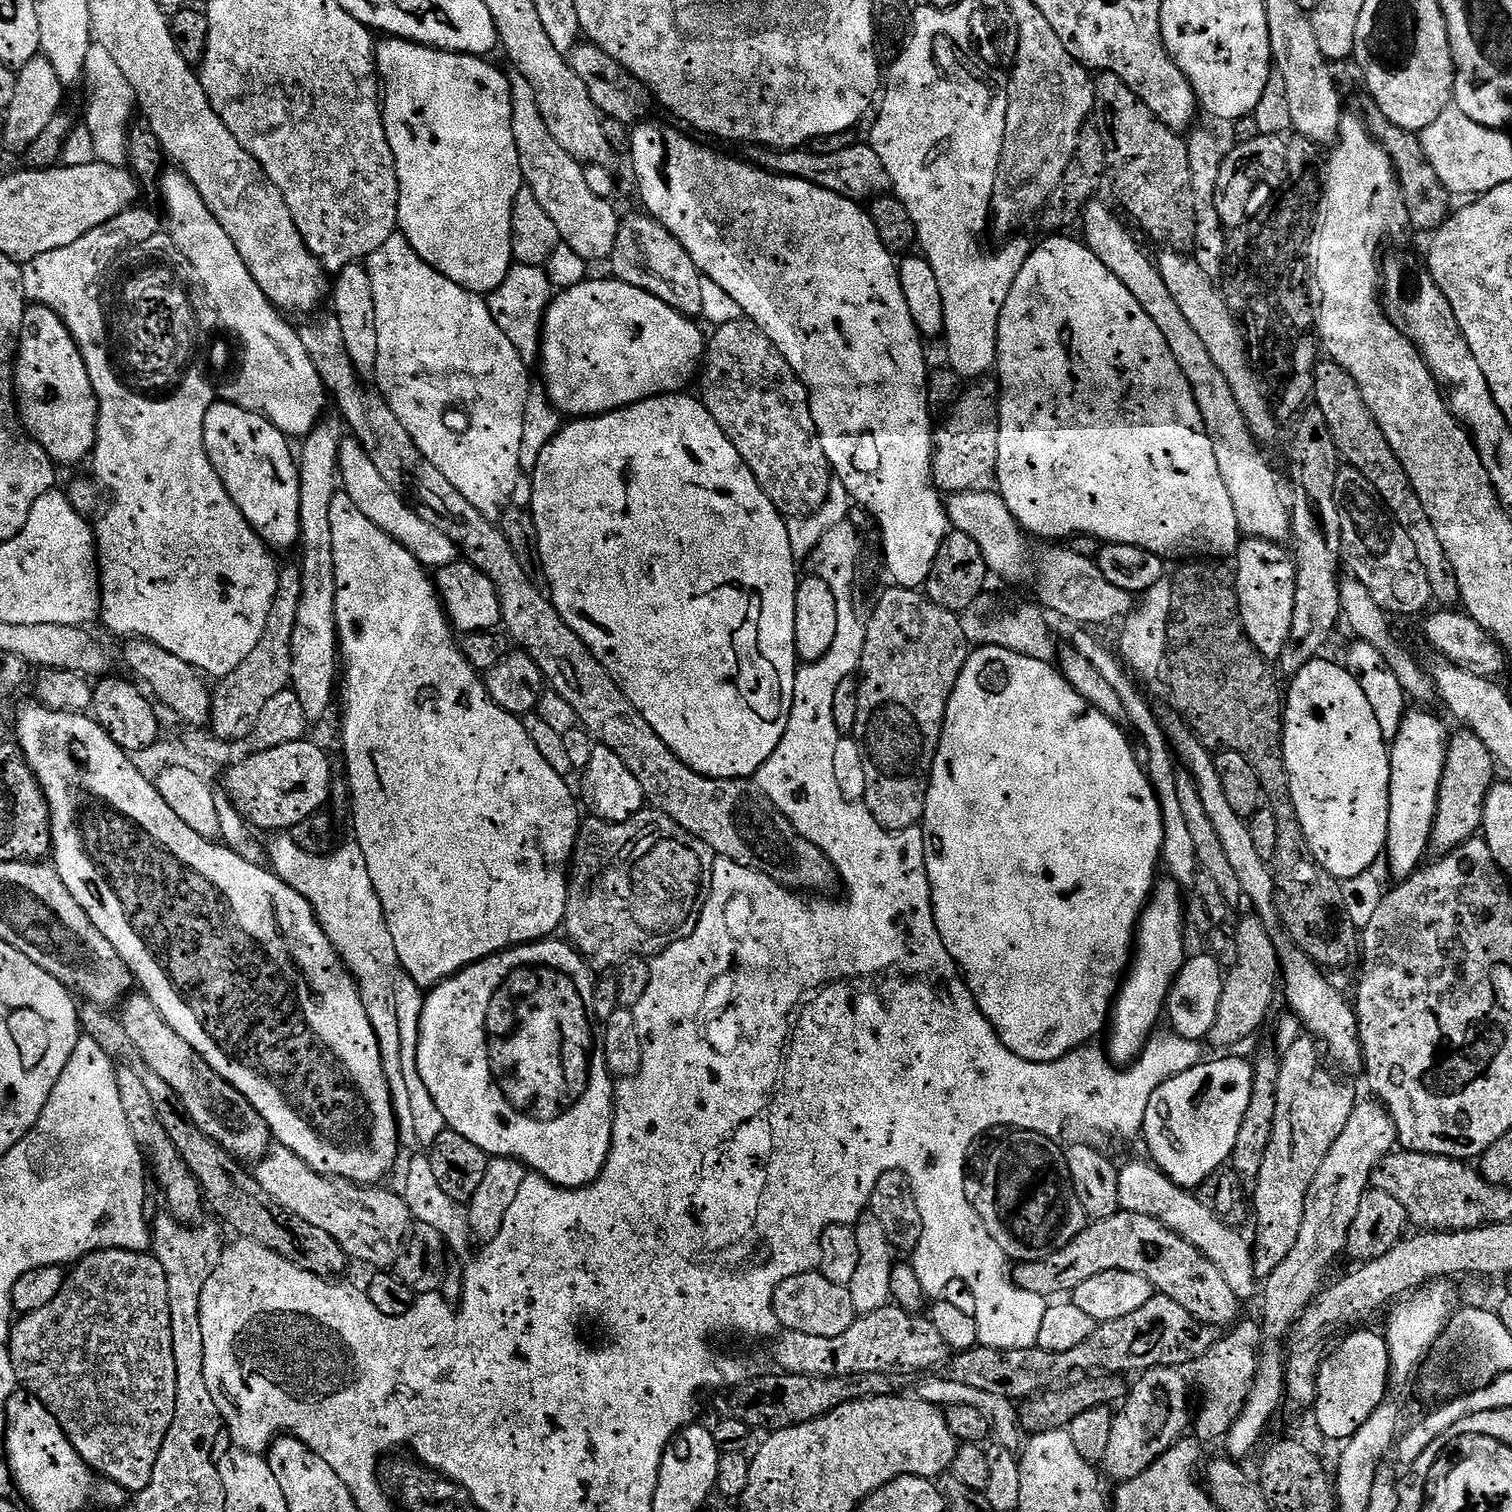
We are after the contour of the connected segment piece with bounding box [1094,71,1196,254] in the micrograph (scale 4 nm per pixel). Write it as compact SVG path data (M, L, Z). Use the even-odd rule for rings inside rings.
M1101 71L1095 77L1094 98L1094 126L1106 142L1110 188L1112 184L1121 206L1164 244L1160 246L1191 253L1196 246L1196 211L1185 137L1170 131L1112 72Z

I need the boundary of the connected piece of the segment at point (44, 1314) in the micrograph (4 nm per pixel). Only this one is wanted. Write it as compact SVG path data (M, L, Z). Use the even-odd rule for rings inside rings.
M105 1248L102 1252L89 1252L83 1260L76 1261L71 1271L65 1275L62 1290L58 1290L54 1302L49 1302L48 1305L42 1306L42 1310L25 1312L19 1319L13 1323L12 1334L8 1337L7 1343L8 1353L12 1359L14 1374L16 1375L19 1387L27 1392L28 1395L39 1398L46 1406L46 1410L50 1410L50 1414L54 1414L58 1426L62 1426L62 1430L68 1435L70 1442L74 1446L74 1450L92 1468L93 1472L99 1474L105 1481L112 1481L120 1485L128 1494L138 1494L142 1490L146 1490L146 1486L150 1486L150 1478L154 1478L154 1466L158 1462L158 1454L161 1453L162 1442L166 1442L166 1430L170 1430L170 1422L174 1422L176 1395L178 1394L178 1370L174 1370L174 1338L170 1334L170 1294L166 1294L166 1270L162 1270L162 1262L158 1262L158 1258L148 1252L131 1252L130 1250L122 1250L121 1248Z

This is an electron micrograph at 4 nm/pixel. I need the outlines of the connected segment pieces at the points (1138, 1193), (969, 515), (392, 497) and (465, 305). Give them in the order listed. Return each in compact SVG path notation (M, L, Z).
M1151 1162L1128 1164L1125 1168L1121 1167L1119 1173L1118 1198L1123 1211L1154 1218L1170 1230L1174 1230L1186 1242L1193 1244L1206 1259L1218 1266L1218 1270L1222 1270L1222 1278L1226 1278L1230 1290L1234 1290L1234 1294L1242 1302L1248 1302L1255 1292L1257 1295L1258 1277L1254 1270L1252 1244L1244 1241L1237 1229L1225 1224L1210 1210L1206 1210L1199 1195L1177 1186L1165 1172L1160 1171Z
M999 491L954 492L947 497L948 523L955 531L974 538L978 550L993 577L1001 576L1012 584L1028 584L1032 580L1032 548L1029 537L1010 514Z
M345 438L340 443L339 478L342 491L350 498L350 502L354 502L354 506L358 506L358 510L366 514L366 518L370 518L374 526L378 526L378 530L410 550L410 554L414 554L416 561L424 565L425 569L439 570L457 563L456 543L446 538L442 530L430 526L430 522L422 522L422 518L418 518L416 511L392 489L390 482L386 482L386 478L378 474L374 462L370 462L370 454L366 454L364 447L355 438Z
M399 234L386 238L383 246L374 250L374 254L368 257L366 267L374 290L374 306L378 322L378 362L374 373L374 381L376 380L377 385L375 384L375 387L390 406L390 410L398 414L398 422L406 426L406 434L414 438L414 446L418 446L418 450L422 450L425 458L434 462L438 470L442 470L442 475L449 480L450 486L454 486L454 490L458 490L462 498L466 498L466 502L470 502L470 506L474 506L487 520L499 521L509 505L513 503L512 495L520 484L520 467L525 471L524 473L530 474L536 468L542 450L556 437L564 424L561 413L553 407L543 383L536 382L528 392L528 368L524 365L532 363L535 365L540 359L544 315L548 313L548 307L552 305L554 299L554 289L547 271L538 264L513 263L506 278L502 278L502 286L487 293L485 299L483 295L467 292L462 286L450 282L450 278L438 274L438 270L434 270L426 262L422 262L422 258L418 258L408 239Z

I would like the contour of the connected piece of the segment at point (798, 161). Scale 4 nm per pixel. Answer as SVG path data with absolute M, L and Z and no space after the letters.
M857 142L846 146L846 150L834 150L833 152L827 150L808 152L812 150L799 148L781 150L763 146L752 146L747 151L747 163L755 164L764 172L774 172L778 176L802 178L814 186L822 186L834 194L844 196L847 200L871 202L876 197L885 195L892 186L890 174L886 174L886 170L882 166L882 158L878 158L878 154L874 154L872 145L868 142L864 142L864 144Z

